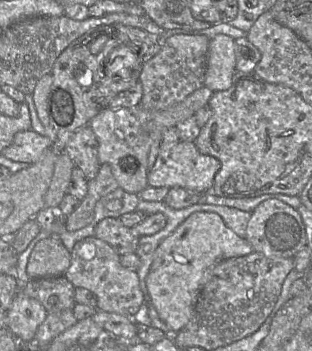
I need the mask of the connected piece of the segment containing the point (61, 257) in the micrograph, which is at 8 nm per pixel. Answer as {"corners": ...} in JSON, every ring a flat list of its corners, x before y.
{"corners":[[58,235,40,240,34,247,27,265,29,279,55,278,65,275,70,266,71,253]]}

